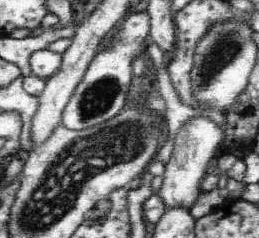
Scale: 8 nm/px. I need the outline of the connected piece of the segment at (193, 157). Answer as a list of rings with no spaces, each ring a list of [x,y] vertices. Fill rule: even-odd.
[[[191,118],[181,126],[175,137],[174,150],[165,164],[163,180],[156,190],[157,196],[163,200],[165,212],[173,208],[191,210],[201,195],[200,183],[206,176],[207,163],[213,159],[219,143],[223,139],[223,132],[217,124],[208,118]]]

